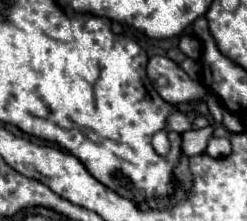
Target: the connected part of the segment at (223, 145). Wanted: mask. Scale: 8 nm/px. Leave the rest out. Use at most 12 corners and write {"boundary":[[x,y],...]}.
{"boundary":[[211,137],[205,153],[225,157],[231,153],[227,137]]}

